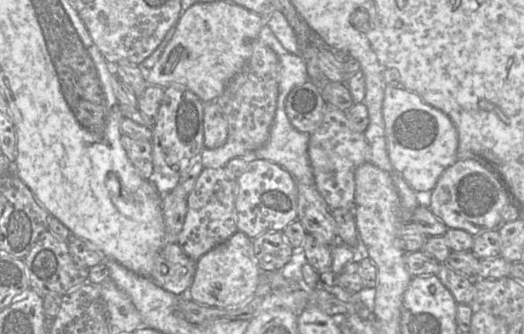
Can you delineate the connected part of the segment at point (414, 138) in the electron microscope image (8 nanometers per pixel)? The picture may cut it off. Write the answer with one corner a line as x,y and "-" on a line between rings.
386,86
382,104
388,157
415,192
432,192
442,172
458,160
459,136
448,114
404,86

